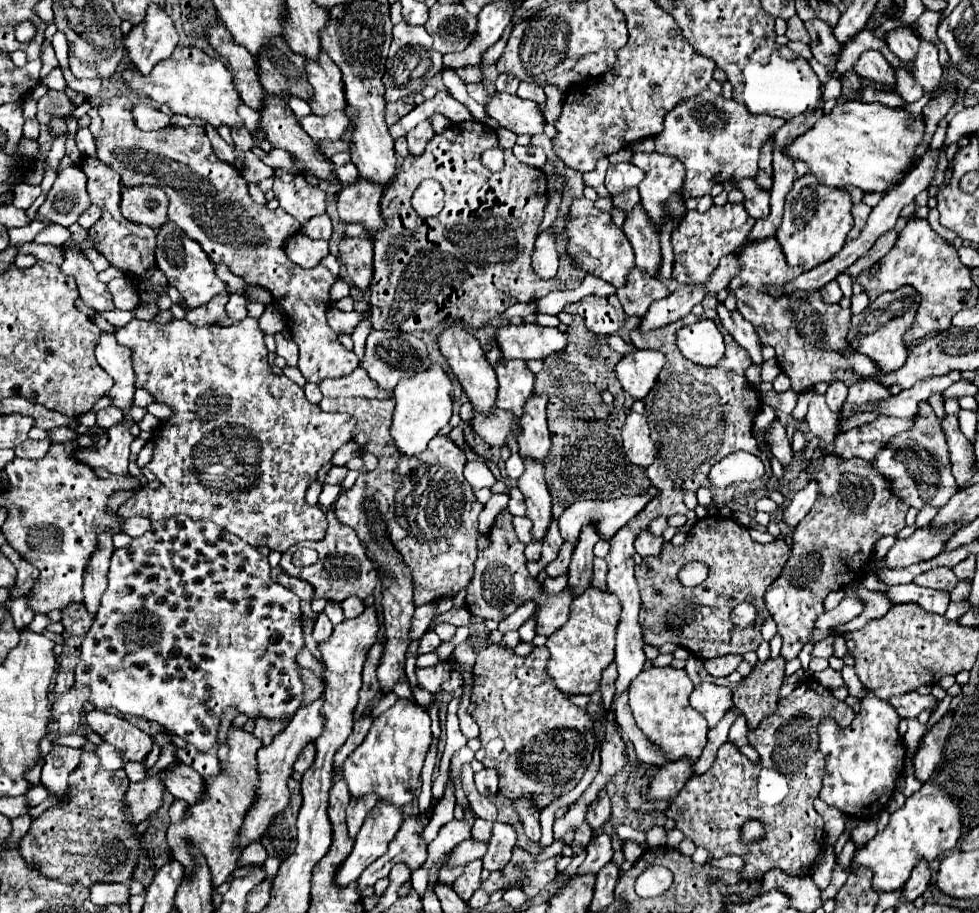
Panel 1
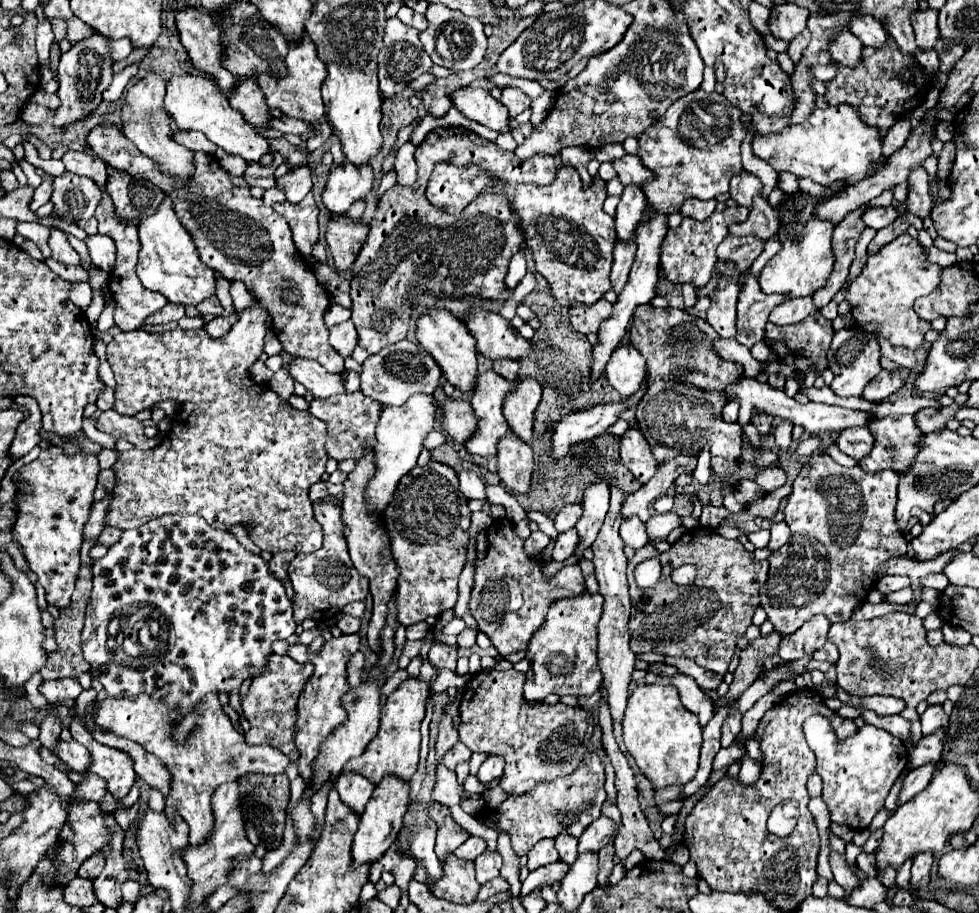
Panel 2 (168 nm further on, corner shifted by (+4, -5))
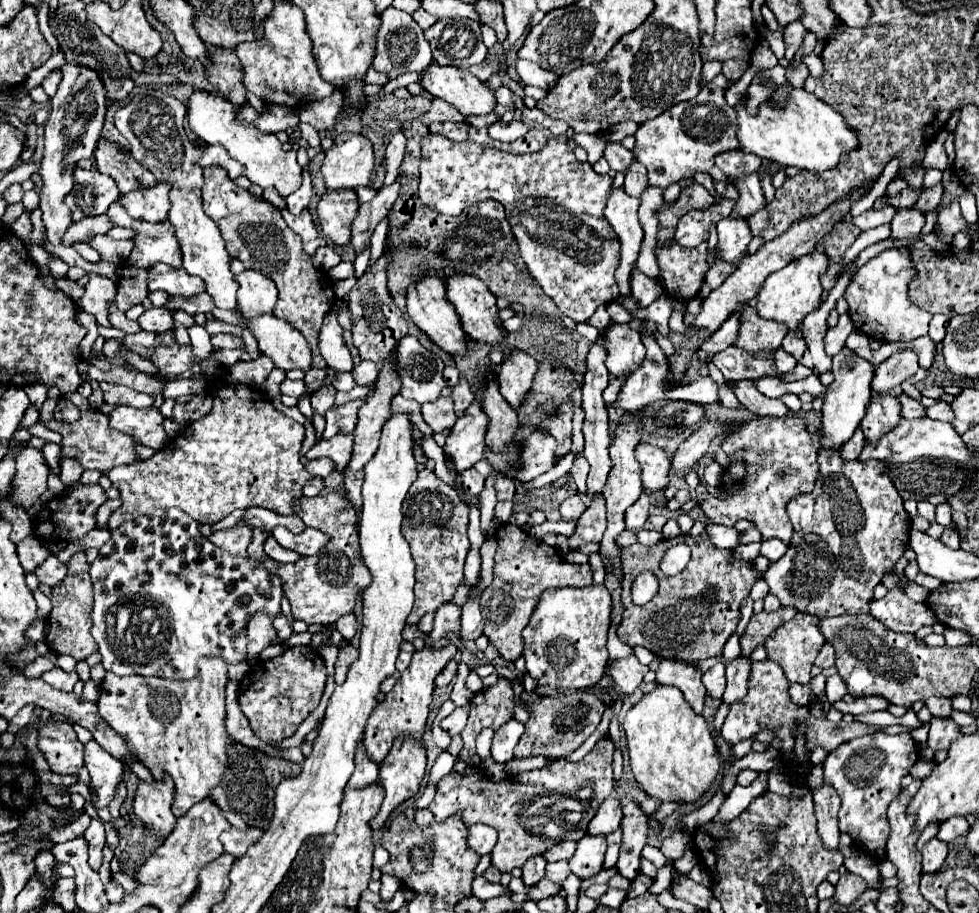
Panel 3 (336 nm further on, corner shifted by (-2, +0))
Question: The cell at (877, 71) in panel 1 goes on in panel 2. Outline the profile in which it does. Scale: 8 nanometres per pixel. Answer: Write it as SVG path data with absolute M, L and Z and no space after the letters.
M843 28L831 42L829 42L829 54L835 62L841 62L849 68L855 68L861 60L861 52L863 52L863 44L861 40L857 40L849 28Z

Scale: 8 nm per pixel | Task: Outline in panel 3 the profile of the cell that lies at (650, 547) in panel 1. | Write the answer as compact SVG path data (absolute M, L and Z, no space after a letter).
M641 493L641 497L627 509L625 513L625 523L631 531L639 531L643 529L643 523L649 517L649 507L651 507L651 499L647 493Z

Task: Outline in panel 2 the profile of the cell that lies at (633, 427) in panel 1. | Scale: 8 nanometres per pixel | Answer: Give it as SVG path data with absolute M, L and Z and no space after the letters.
M637 428L627 430L621 438L621 462L631 470L635 480L639 480L641 484L647 484L659 466L655 456L651 454L647 440Z

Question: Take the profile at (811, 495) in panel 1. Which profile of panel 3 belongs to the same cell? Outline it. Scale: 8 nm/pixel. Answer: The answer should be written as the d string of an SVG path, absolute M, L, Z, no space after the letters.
M765 539L761 543L761 555L765 555L769 561L777 561L787 551L787 543L779 543L779 539Z

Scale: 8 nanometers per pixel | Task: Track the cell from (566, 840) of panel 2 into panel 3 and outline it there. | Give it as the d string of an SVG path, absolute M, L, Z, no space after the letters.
M563 841L563 843L557 843L551 851L545 851L543 857L545 857L549 863L559 861L559 859L571 859L571 855L575 853L575 847L577 847L577 843L573 843L573 841Z

